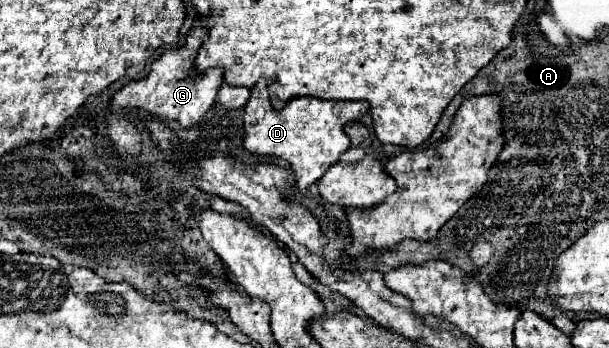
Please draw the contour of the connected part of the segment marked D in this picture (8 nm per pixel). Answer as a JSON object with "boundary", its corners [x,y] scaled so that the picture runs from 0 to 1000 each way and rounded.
{"boundary":[[[427,227],[401,319],[401,428],[430,451],[453,451],[473,463],[486,503],[486,537],[502,543],[519,526],[545,468],[571,428],[571,394],[565,359],[593,342],[604,325],[604,290],[529,290],[519,279],[486,279],[463,313],[450,313],[443,296],[440,244]]]}

